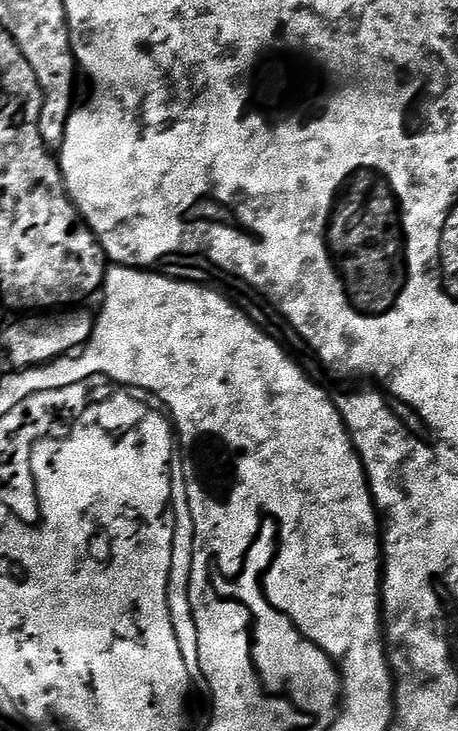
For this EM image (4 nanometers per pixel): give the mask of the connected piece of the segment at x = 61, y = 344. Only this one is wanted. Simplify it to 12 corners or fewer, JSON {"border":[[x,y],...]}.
{"border":[[72,306],[28,314],[4,332],[13,369],[75,353],[93,313]]}

